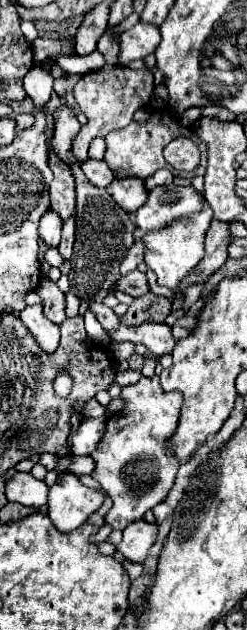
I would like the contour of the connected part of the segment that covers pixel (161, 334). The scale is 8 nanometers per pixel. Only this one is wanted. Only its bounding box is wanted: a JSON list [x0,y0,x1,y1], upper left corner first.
[109,324,175,356]

